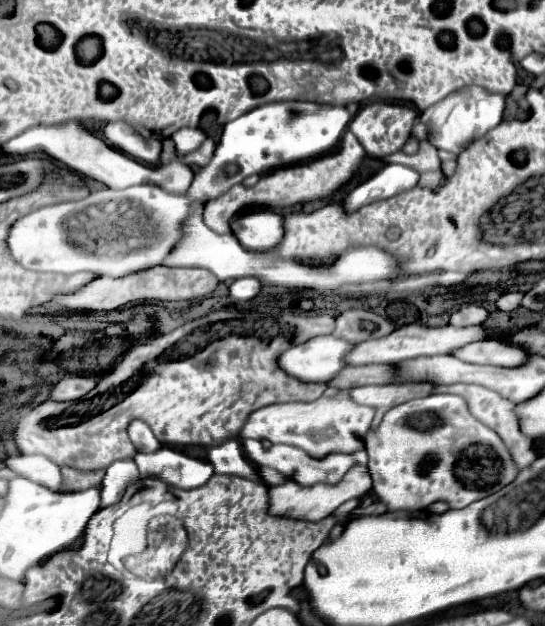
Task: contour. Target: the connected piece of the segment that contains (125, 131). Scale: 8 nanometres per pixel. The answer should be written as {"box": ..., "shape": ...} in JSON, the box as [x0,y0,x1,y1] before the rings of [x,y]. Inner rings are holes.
{"box":[104,121,162,165],"shape":[[[112,121],[104,127],[106,143],[136,161],[142,161],[146,165],[160,165],[160,153],[162,153],[162,141],[158,139],[144,139],[138,131],[134,131],[124,121]]]}

